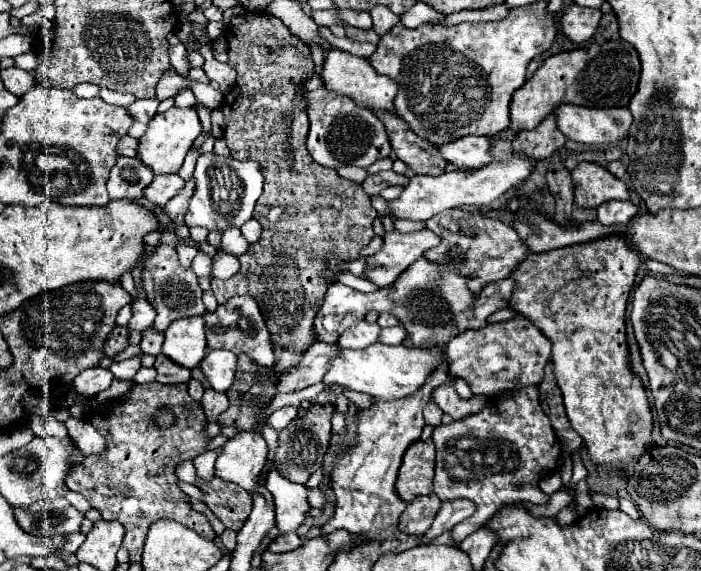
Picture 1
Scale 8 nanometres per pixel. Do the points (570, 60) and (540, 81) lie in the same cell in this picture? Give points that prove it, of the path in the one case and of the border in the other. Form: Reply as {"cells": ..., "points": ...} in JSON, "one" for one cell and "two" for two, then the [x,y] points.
{"cells":"one","points":[[553,67]]}

